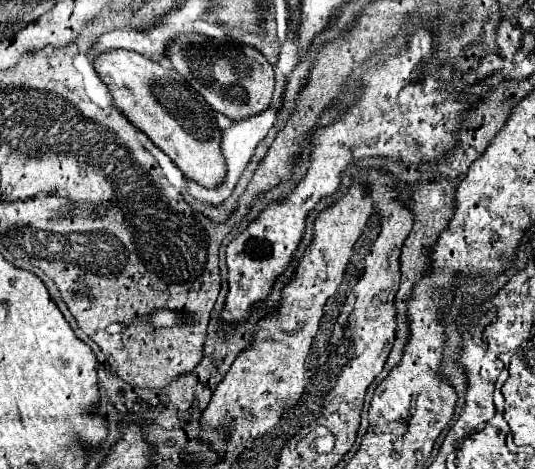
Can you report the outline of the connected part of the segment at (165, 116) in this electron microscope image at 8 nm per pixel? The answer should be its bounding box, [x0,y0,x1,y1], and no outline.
[95,49,225,187]

